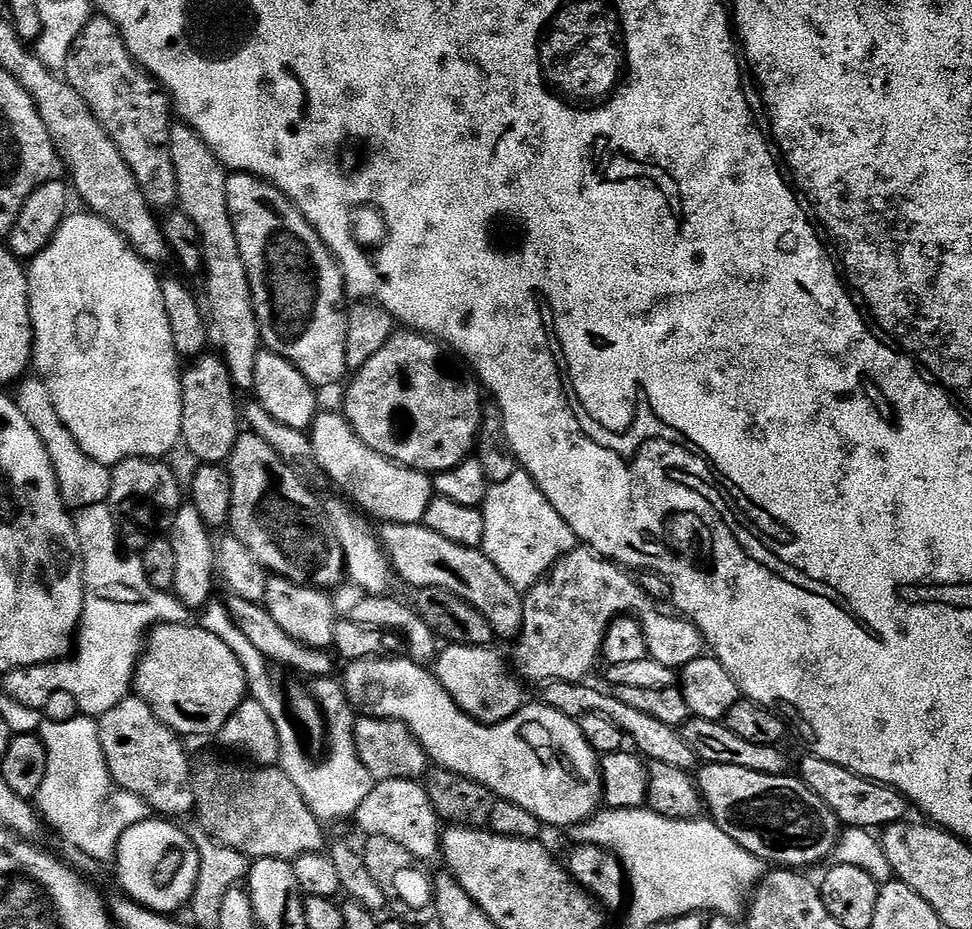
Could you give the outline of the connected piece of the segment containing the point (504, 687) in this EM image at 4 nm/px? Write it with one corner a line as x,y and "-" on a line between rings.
453,644
445,649
445,652
443,649
434,661
434,675
440,679
440,685
448,691
450,698
454,698
456,705
466,715
473,716
480,724
501,724
503,720
524,707
526,697
520,689
521,681
510,671
505,657
503,660
495,652
495,647
479,648

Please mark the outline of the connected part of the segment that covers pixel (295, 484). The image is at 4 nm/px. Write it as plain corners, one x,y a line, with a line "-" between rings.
244,430
236,438
236,445
227,461
226,469
232,476
233,486
231,535
241,540
266,573
280,576
295,584
307,584
310,588
325,590
333,590
340,583
345,583
342,546
328,523
322,500
300,481
301,473
291,463
284,461
263,438

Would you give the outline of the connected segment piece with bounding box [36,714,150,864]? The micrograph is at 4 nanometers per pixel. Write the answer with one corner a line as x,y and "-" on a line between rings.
79,715
70,722
45,720
38,731
40,740
47,750
46,779
36,799
36,806
41,817
62,836
65,843
80,848
88,856
103,864
109,863
116,854
121,836
138,822
149,819
148,804
134,794
123,791
112,780
106,766
105,752
102,750
100,725
97,719

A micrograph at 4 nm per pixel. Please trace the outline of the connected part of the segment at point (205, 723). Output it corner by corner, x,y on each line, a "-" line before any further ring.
192,622
159,623
148,633
136,666
134,692
181,738
215,737
249,695
246,670
242,670
242,662
234,658
234,650
230,650
218,634
210,634
203,626
195,628

